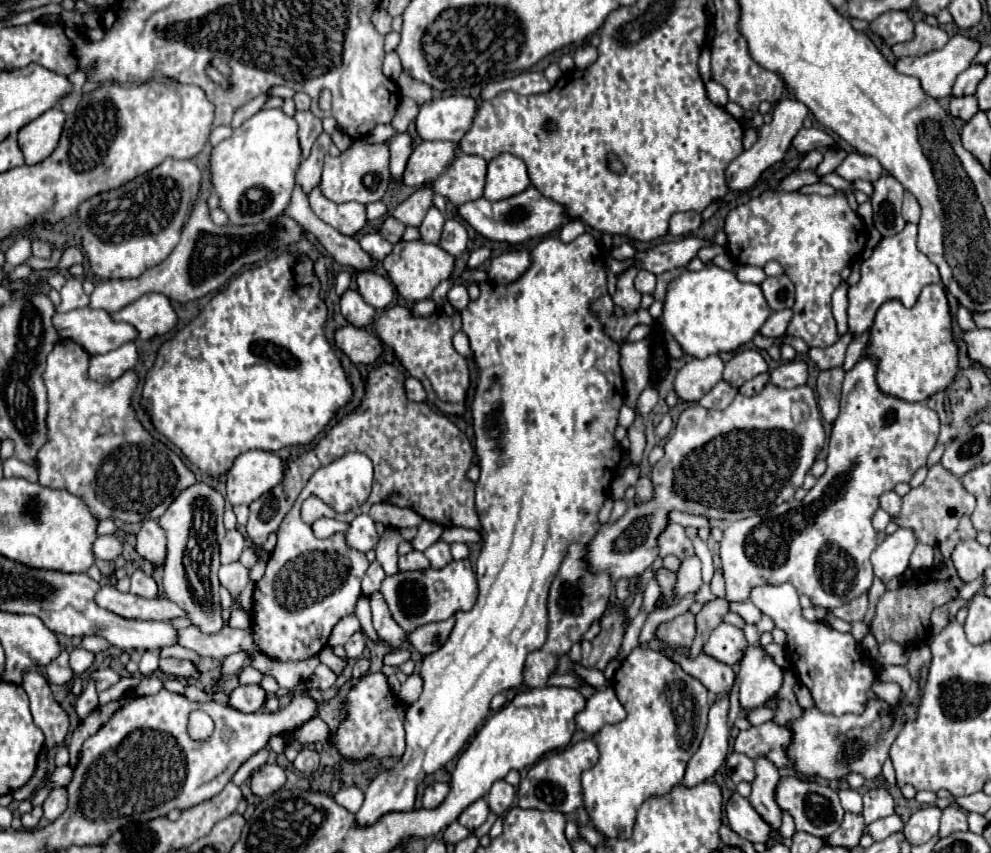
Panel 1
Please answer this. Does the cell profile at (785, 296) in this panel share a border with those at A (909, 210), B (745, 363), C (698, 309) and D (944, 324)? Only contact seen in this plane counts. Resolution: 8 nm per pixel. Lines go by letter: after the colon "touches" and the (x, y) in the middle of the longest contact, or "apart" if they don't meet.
A: apart
B: apart
C: touches (765, 299)
D: apart

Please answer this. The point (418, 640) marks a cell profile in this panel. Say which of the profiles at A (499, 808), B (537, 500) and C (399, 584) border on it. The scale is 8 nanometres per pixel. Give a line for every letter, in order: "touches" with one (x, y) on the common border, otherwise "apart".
A: apart
B: touches (445, 641)
C: touches (430, 622)

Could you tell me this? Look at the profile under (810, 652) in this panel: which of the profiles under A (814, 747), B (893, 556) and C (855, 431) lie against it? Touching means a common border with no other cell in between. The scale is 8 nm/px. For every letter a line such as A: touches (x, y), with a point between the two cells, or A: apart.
A: touches (845, 713)
B: apart
C: touches (775, 585)

